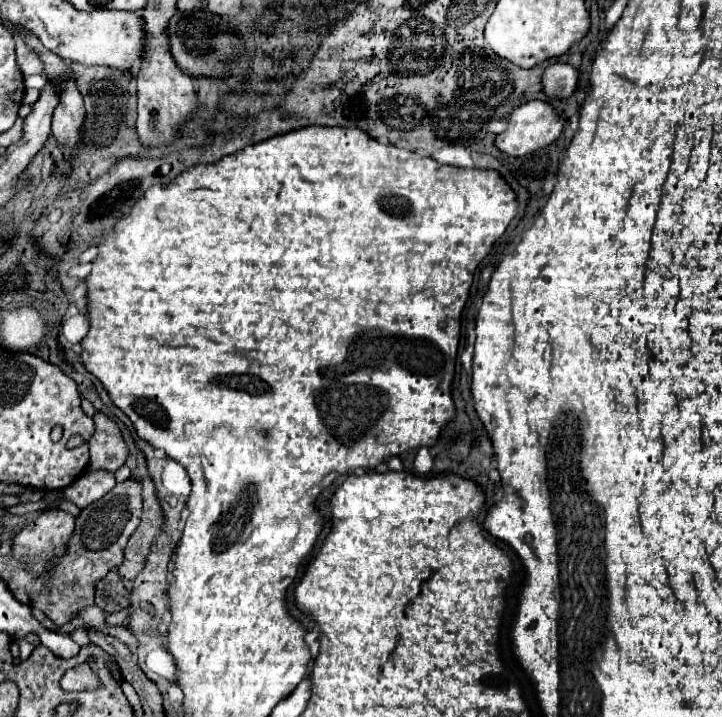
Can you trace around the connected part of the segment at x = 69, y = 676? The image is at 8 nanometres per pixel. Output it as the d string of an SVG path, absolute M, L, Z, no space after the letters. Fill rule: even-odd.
M87 663L68 670L62 677L60 685L68 692L94 690L100 686L100 680Z

